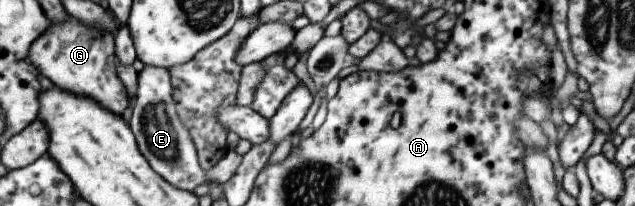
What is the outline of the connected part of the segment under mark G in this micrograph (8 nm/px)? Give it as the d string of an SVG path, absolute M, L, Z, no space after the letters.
M74 17L49 24L47 32L38 36L29 48L27 62L31 62L41 75L51 82L75 96L85 96L97 100L105 110L121 116L129 103L129 96L125 86L117 76L117 62L115 56L115 35L111 32L101 32L97 28L87 28Z

